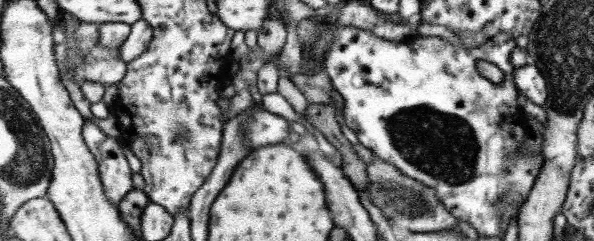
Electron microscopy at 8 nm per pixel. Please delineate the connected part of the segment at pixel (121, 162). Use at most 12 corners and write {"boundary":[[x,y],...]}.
{"boundary":[[89,118],[83,136],[99,161],[107,196],[134,189],[128,155]]}

